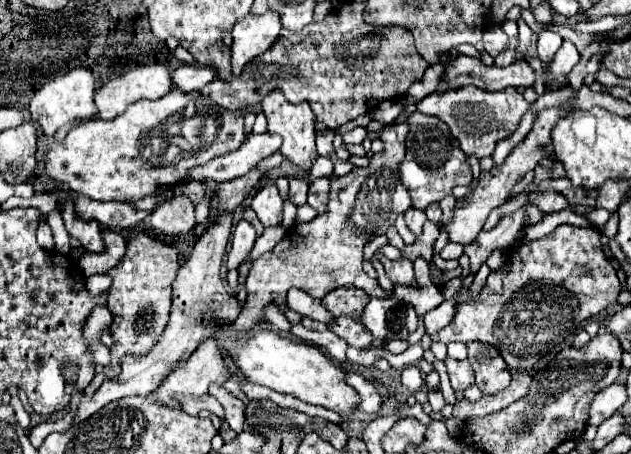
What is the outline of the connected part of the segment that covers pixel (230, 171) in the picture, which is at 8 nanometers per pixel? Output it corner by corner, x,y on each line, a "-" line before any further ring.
250,135
242,147
238,147
232,153
214,157
210,163
202,165
202,167
194,167
194,171
190,171
188,179
192,181
230,181
236,179
240,175
246,175
258,161
262,161
264,157
272,155
274,151
278,151
282,145
282,137
280,135

